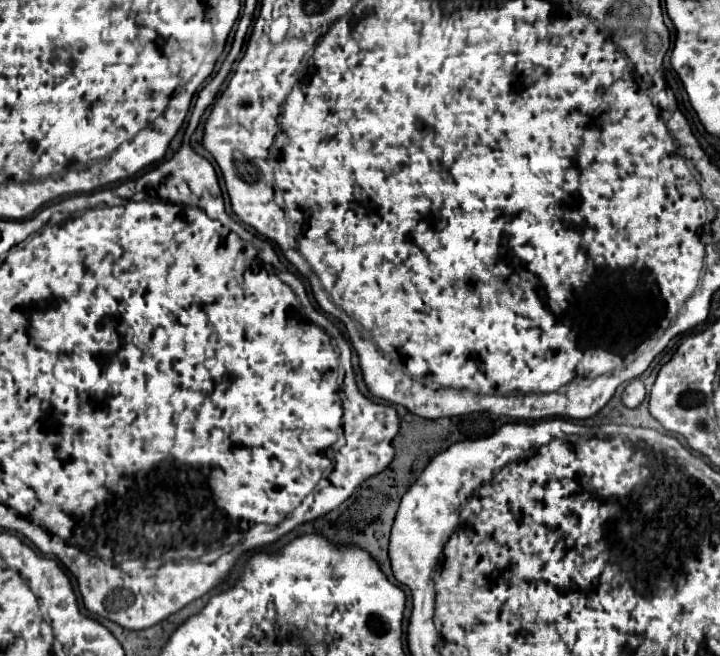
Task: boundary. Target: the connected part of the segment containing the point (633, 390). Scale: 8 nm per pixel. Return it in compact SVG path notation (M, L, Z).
M639 379L631 381L631 383L625 387L621 399L623 399L623 405L629 407L629 409L639 407L639 405L643 403L643 399L645 399L645 387L643 387L643 383L641 383Z

